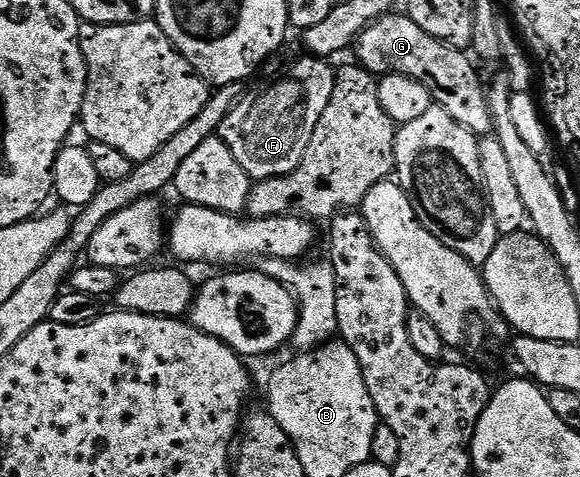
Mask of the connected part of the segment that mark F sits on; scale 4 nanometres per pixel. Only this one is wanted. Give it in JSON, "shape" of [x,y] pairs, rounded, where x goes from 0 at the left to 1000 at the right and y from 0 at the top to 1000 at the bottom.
{"shape":[[[524,111],[519,124],[510,124],[478,166],[441,182],[436,191],[422,189],[409,208],[397,237],[383,254],[378,285],[390,296],[397,321],[424,354],[424,363],[436,379],[471,375],[481,367],[497,367],[521,338],[541,279],[548,270],[548,254],[555,254],[555,237],[562,237],[562,220],[569,220],[569,203],[576,195],[579,149],[571,130],[536,111]]]}

